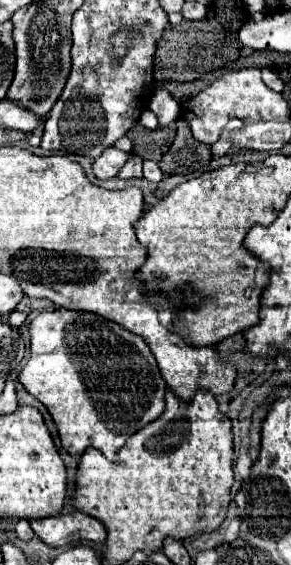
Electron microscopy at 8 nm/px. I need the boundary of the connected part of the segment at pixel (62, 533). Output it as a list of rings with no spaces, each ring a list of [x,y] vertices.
[[[83,512],[33,518],[29,524],[31,524],[33,532],[51,548],[67,546],[67,544],[73,544],[79,540],[105,542],[105,538],[107,538],[105,526],[99,520],[95,520]]]

